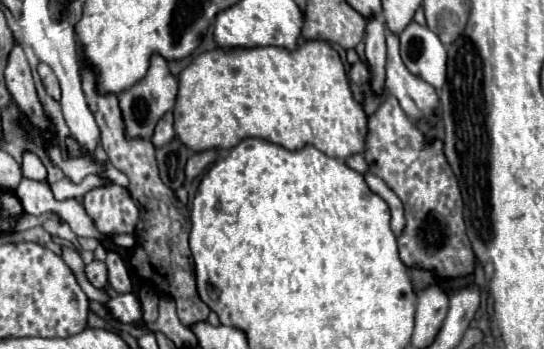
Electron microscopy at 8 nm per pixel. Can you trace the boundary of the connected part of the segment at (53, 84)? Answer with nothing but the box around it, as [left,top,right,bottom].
[39,63,61,101]

